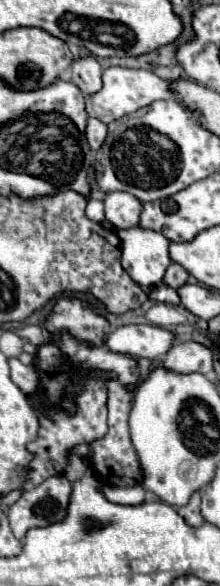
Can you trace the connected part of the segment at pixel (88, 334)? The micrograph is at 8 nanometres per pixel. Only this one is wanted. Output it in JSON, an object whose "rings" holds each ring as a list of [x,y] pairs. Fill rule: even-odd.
{"rings":[[[60,299],[54,307],[54,313],[44,323],[44,327],[48,327],[48,331],[52,333],[68,329],[80,341],[102,345],[110,325],[104,317],[96,315],[86,303],[78,299]]]}

